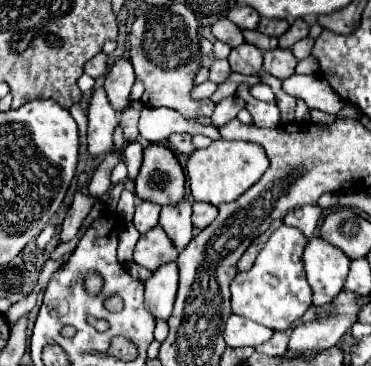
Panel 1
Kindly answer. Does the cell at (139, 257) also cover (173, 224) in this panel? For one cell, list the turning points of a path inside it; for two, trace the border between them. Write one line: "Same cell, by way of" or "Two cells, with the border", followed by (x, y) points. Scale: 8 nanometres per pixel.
Two cells, with the border (159, 224), (161, 227), (163, 227), (165, 233), (167, 233), (168, 238), (171, 239), (171, 241), (175, 244), (175, 247), (180, 250)

